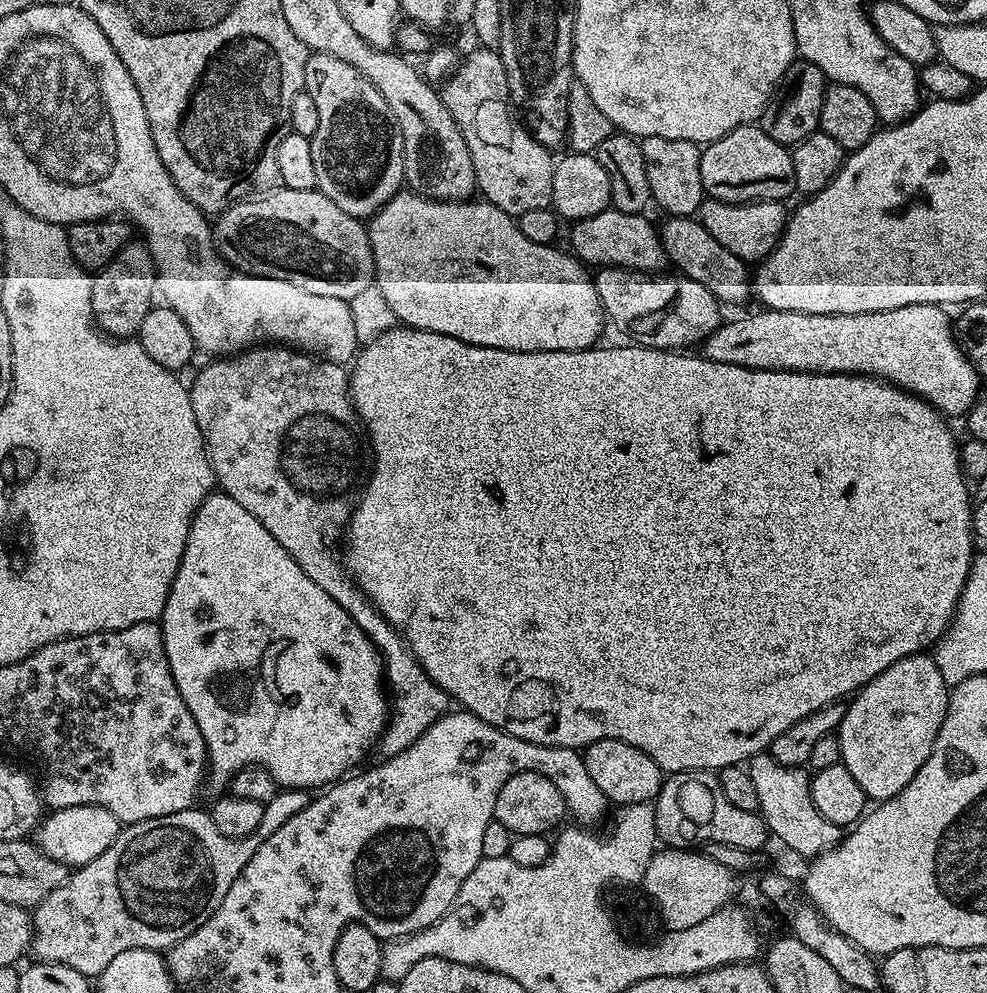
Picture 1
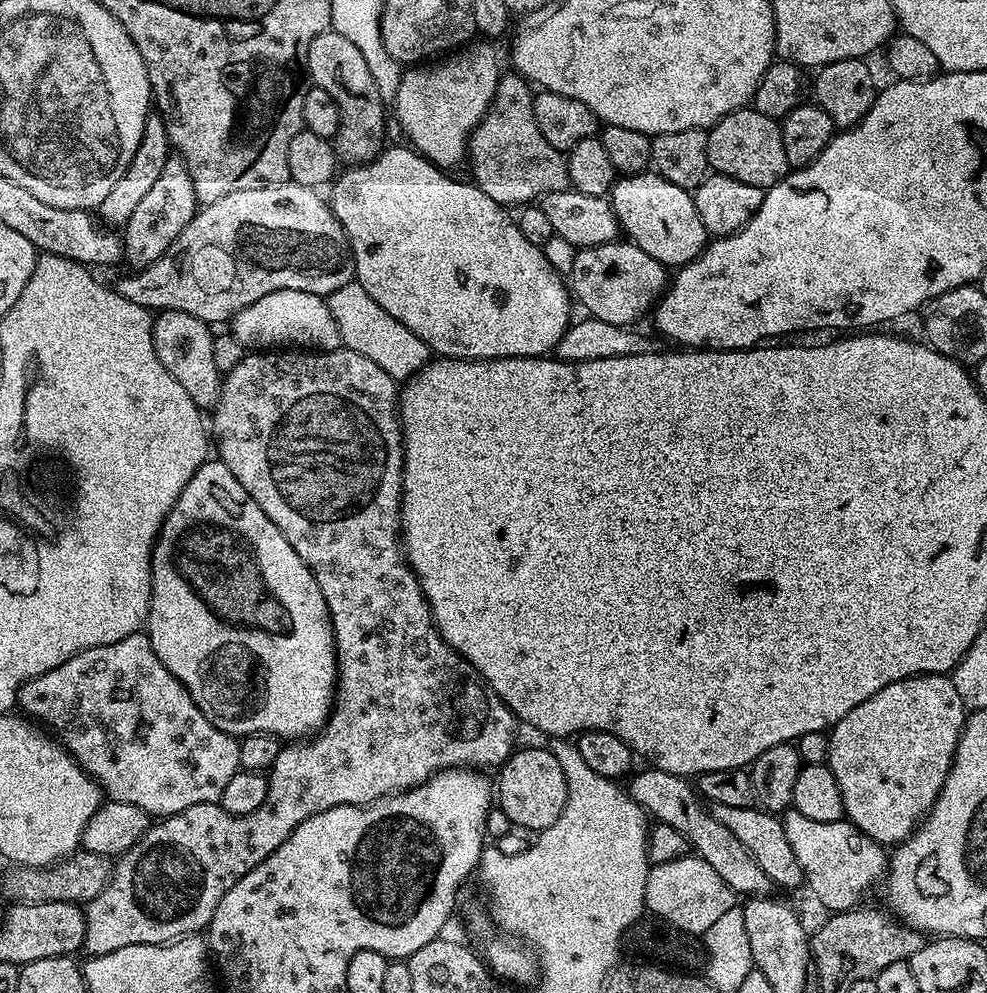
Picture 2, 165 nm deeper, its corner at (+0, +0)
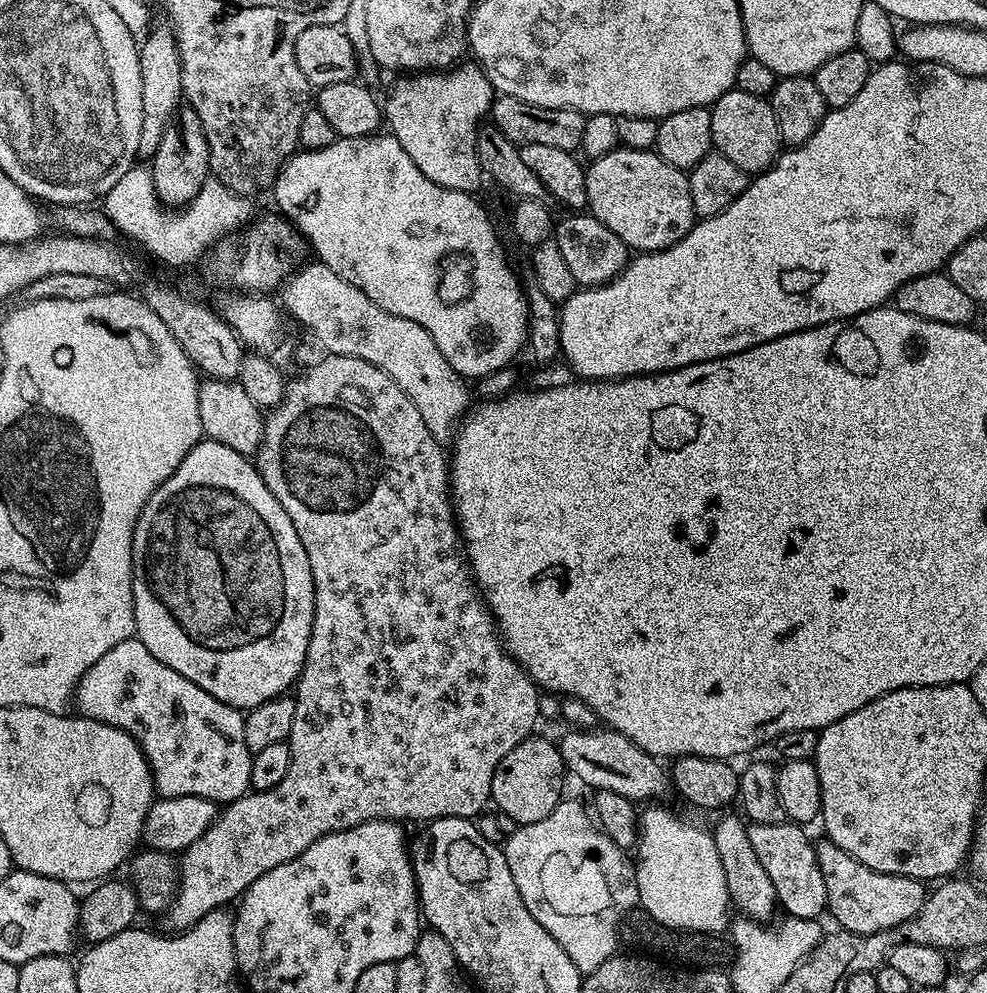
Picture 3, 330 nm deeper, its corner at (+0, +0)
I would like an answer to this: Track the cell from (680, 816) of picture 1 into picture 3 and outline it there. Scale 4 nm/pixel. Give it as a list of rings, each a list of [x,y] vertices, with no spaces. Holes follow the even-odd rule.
[[[791,822],[783,824],[748,824],[750,843],[754,846],[754,854],[758,854],[758,862],[766,869],[770,882],[774,882],[774,894],[776,903],[781,909],[784,908],[791,919],[817,919],[825,915],[828,899],[826,898],[826,882],[822,879],[822,870],[818,868],[816,857],[816,844],[808,841],[808,836],[803,827]]]

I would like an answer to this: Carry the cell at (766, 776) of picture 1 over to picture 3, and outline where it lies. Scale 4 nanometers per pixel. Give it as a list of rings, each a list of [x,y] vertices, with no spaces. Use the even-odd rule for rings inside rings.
[[[824,838],[821,841],[816,844],[816,857],[822,879],[826,882],[826,912],[840,923],[837,925],[843,931],[854,934],[889,932],[892,928],[901,927],[914,918],[918,910],[922,910],[926,895],[925,881],[870,870],[870,866],[862,866],[858,858],[846,854],[846,850],[834,846],[831,840]]]

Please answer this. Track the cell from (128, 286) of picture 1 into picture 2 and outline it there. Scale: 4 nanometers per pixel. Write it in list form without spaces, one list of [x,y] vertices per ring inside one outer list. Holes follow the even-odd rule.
[[[169,158],[162,174],[154,181],[154,187],[142,197],[142,202],[130,214],[130,222],[122,229],[122,256],[128,260],[129,269],[149,268],[172,243],[186,230],[186,226],[196,216],[198,205],[194,194],[194,182],[190,170],[186,170],[183,160]]]

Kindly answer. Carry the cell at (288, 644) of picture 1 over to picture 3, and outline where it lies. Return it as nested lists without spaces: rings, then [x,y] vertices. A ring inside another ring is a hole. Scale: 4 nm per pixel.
[[[207,438],[201,439],[200,443],[195,444],[190,450],[190,454],[186,454],[186,458],[182,458],[178,470],[174,470],[174,474],[170,474],[170,478],[166,478],[166,482],[162,482],[162,486],[158,486],[158,490],[154,490],[154,494],[150,494],[150,498],[134,526],[132,535],[132,589],[134,590],[134,622],[136,623],[135,639],[140,640],[142,646],[146,646],[146,650],[150,650],[150,654],[154,654],[154,658],[158,658],[158,662],[170,666],[170,670],[178,670],[178,674],[182,674],[186,678],[190,678],[190,682],[202,686],[202,690],[206,690],[206,694],[214,694],[214,698],[218,698],[218,702],[226,702],[241,710],[257,708],[262,702],[285,695],[300,679],[300,671],[303,670],[306,662],[306,650],[310,646],[310,630],[314,622],[314,602],[316,601],[316,591],[310,574],[310,558],[306,558],[306,546],[302,546],[302,538],[298,538],[298,530],[294,530],[294,522],[290,522],[290,514],[286,514],[286,510],[282,510],[278,498],[274,498],[274,494],[270,494],[255,463],[249,457],[238,454],[238,450],[230,450],[230,446],[222,446],[222,442],[214,442]]]

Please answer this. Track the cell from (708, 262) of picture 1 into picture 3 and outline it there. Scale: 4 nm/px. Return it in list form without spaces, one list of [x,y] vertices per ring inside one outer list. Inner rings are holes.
[[[618,146],[610,154],[595,157],[587,165],[587,211],[610,226],[618,238],[637,253],[661,252],[674,246],[692,229],[698,217],[690,202],[688,177],[670,166],[654,150],[634,150]]]

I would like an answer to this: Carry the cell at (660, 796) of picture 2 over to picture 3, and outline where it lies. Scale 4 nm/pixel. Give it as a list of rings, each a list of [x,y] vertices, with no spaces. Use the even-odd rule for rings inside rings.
[[[607,726],[597,727],[591,732],[577,732],[575,730],[565,731],[565,736],[558,740],[558,747],[562,758],[564,759],[565,769],[570,770],[584,784],[589,784],[592,790],[601,792],[602,790],[614,790],[614,794],[622,794],[622,798],[630,798],[634,802],[640,800],[648,800],[644,802],[652,802],[655,796],[660,796],[664,791],[669,791],[670,776],[657,757],[646,754],[646,750],[642,750],[638,746],[634,746],[634,742],[630,742],[630,738],[626,738],[622,734],[612,731]]]

